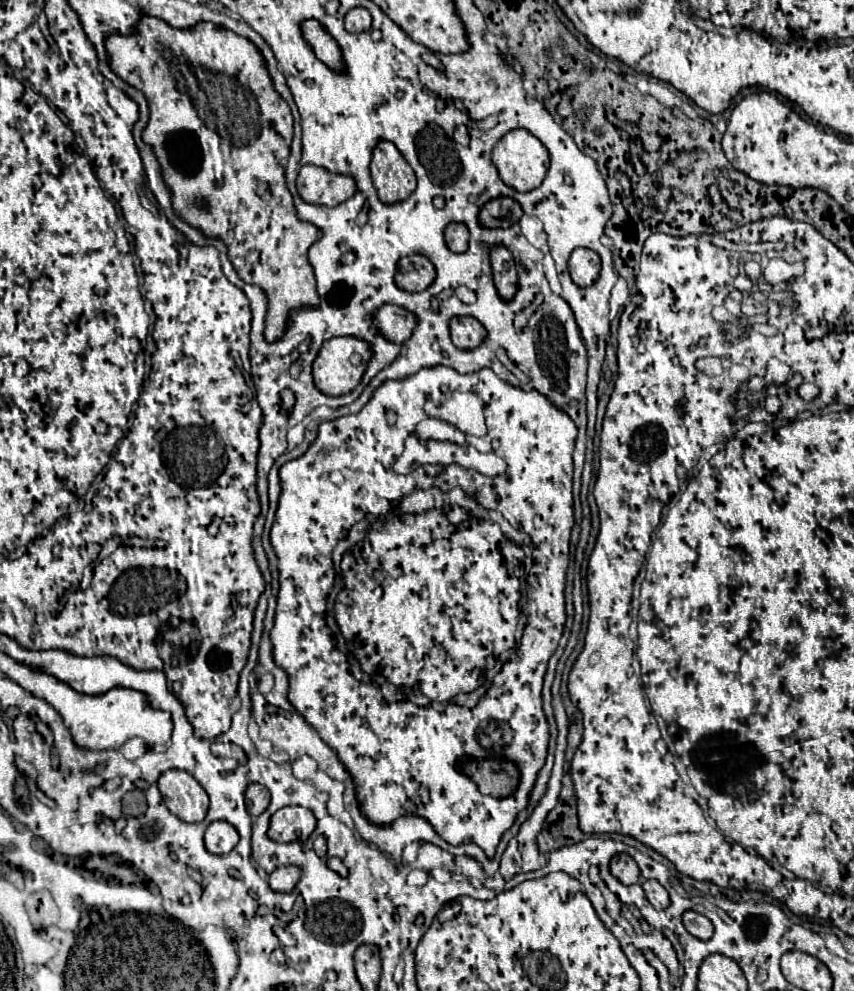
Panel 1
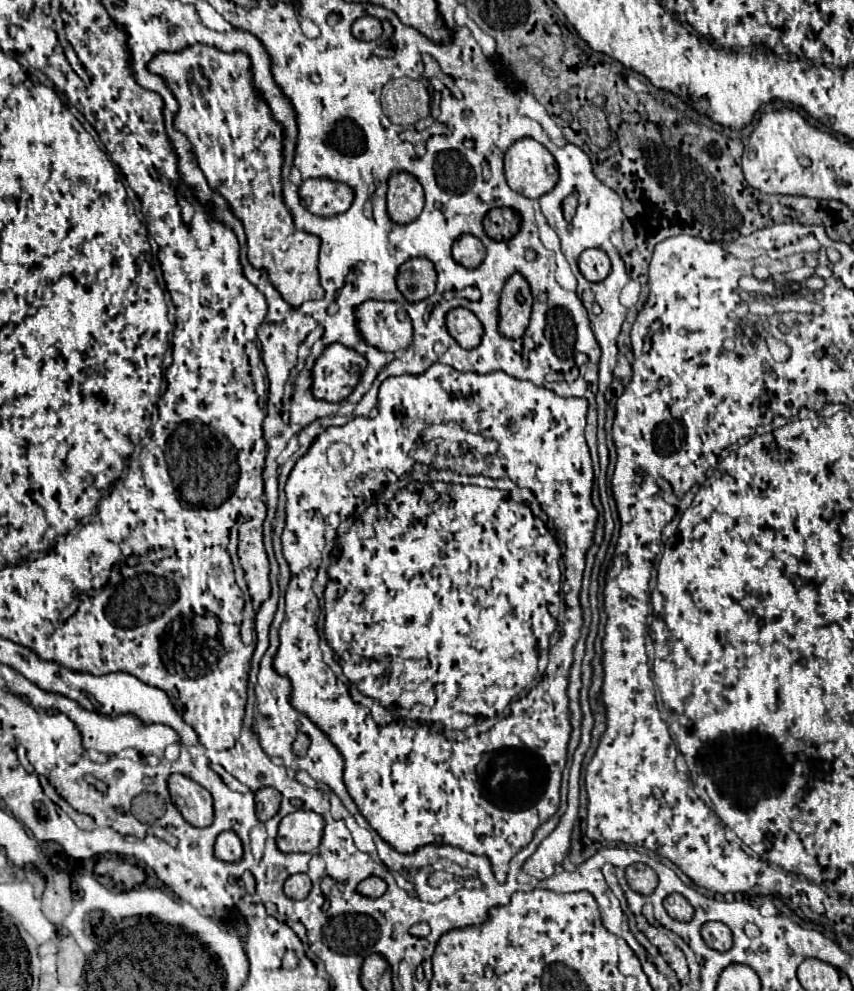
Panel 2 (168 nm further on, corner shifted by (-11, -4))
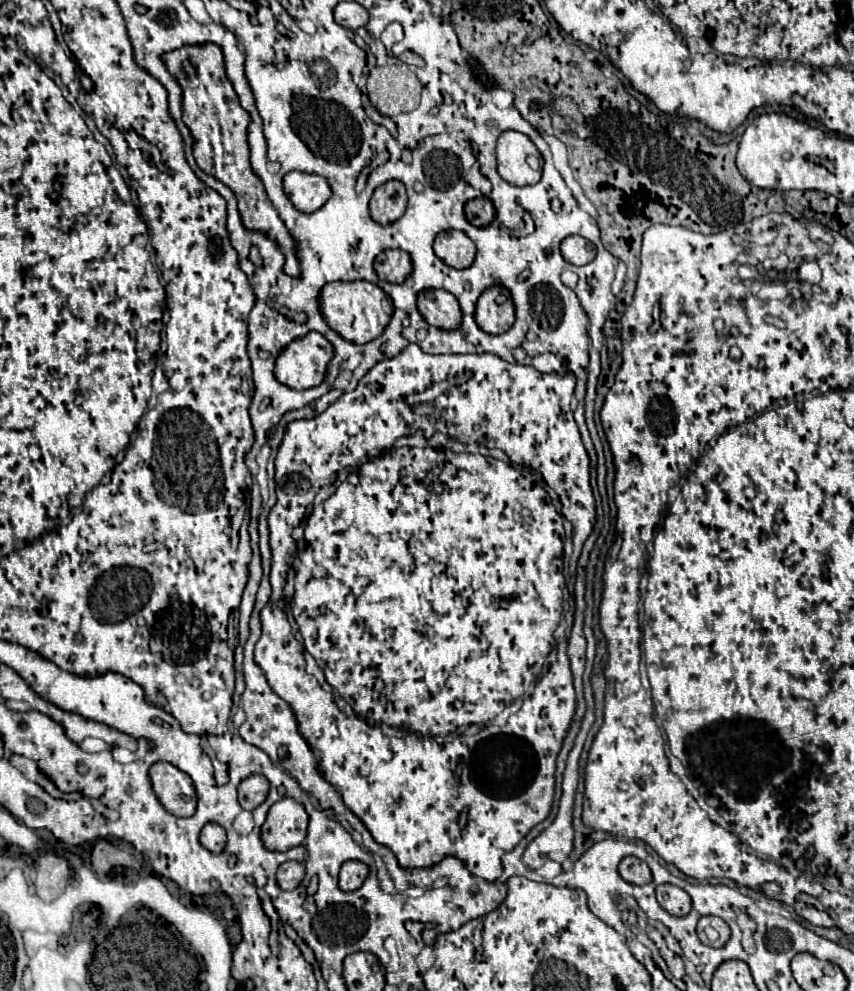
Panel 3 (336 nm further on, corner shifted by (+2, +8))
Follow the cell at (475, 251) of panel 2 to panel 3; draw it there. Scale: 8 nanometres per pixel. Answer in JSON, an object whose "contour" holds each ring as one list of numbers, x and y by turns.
{"contour":[[448,229,436,235,434,239,434,253,450,267,464,269,474,261,476,247,474,241,464,233,456,229]]}

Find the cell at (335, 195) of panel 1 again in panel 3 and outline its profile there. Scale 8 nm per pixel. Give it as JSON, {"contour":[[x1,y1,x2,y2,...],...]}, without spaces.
{"contour":[[290,171,284,175,284,191,302,213,318,211,332,195,332,189,324,177,302,171]]}

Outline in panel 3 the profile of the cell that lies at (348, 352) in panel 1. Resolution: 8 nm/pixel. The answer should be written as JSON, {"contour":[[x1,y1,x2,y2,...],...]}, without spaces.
{"contour":[[318,331,292,341,276,359,276,379,292,389,310,389,324,381,330,359,334,357,332,343]]}

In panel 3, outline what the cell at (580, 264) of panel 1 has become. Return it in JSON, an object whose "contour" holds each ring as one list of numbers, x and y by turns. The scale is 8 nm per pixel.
{"contour":[[570,235,562,241,562,257,572,265,586,265,594,261,594,245,580,235]]}

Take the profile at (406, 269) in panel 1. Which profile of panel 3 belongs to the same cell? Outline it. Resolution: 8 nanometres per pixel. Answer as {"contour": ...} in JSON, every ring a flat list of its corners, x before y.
{"contour":[[388,249,376,257,374,269,378,277,384,277,388,283,404,283,406,277,412,273,412,261,406,251]]}

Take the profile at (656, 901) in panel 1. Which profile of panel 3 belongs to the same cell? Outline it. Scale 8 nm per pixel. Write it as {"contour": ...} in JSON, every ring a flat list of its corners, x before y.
{"contour":[[670,883,656,887,656,899,670,915,686,915,692,909,690,895]]}

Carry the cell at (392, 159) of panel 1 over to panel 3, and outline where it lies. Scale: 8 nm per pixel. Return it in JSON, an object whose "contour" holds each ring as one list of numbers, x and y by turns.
{"contour":[[386,181,380,185,370,199,372,219,386,225,402,217,406,211,406,187,402,181]]}

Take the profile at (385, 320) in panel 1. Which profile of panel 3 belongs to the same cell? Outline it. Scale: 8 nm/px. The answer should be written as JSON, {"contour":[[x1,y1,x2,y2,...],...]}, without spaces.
{"contour":[[368,281,328,283,320,293,320,309,328,325,352,343,368,343,380,337,392,319,392,309,386,293,378,285]]}

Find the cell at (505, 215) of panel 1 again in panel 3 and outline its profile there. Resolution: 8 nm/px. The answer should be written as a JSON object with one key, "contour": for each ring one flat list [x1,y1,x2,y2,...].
{"contour":[[480,197,480,199,468,201,464,211,466,211,466,219,476,227,486,227,496,217,496,207,488,197]]}

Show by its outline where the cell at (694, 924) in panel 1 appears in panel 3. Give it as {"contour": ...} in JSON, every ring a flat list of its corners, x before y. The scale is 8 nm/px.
{"contour":[[712,915,702,917,696,925,696,931,698,931,700,941,710,947,724,947,730,937,728,925,720,917,712,917]]}

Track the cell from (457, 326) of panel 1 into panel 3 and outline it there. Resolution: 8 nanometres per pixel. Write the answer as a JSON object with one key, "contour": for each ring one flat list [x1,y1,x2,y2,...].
{"contour":[[428,289,418,293,418,309,422,317,438,329,458,329,462,323,462,309,458,299,444,289]]}

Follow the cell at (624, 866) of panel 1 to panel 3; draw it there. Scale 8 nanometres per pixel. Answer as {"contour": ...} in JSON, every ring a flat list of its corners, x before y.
{"contour":[[624,857,620,861,618,871,620,871,622,879,632,883,632,885,646,885,646,883,652,881,648,865,644,861,640,861,638,857]]}

